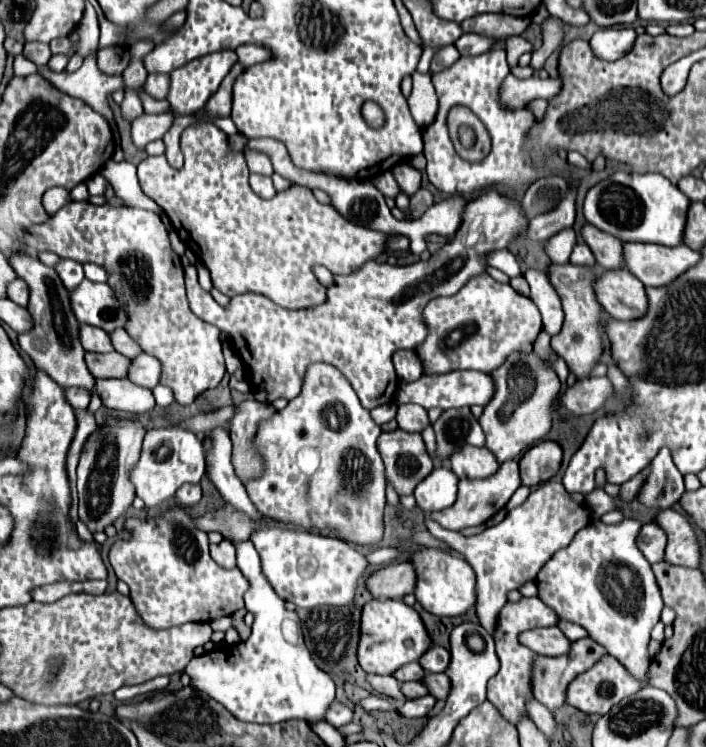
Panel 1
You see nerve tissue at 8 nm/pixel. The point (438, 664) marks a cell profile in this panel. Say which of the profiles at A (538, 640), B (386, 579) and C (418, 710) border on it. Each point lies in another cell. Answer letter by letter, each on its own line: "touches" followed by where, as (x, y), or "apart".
A: apart
B: apart
C: apart

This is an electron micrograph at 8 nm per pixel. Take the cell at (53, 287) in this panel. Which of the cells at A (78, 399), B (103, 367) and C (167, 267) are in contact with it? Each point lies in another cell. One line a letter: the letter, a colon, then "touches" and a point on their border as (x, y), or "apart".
A: touches (78, 386)
B: touches (87, 367)
C: touches (31, 250)

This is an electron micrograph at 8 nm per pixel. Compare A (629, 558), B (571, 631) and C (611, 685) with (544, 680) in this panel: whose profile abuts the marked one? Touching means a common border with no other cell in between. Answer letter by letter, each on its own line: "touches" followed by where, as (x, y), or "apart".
A: touches (599, 643)
B: touches (580, 639)
C: touches (581, 673)

